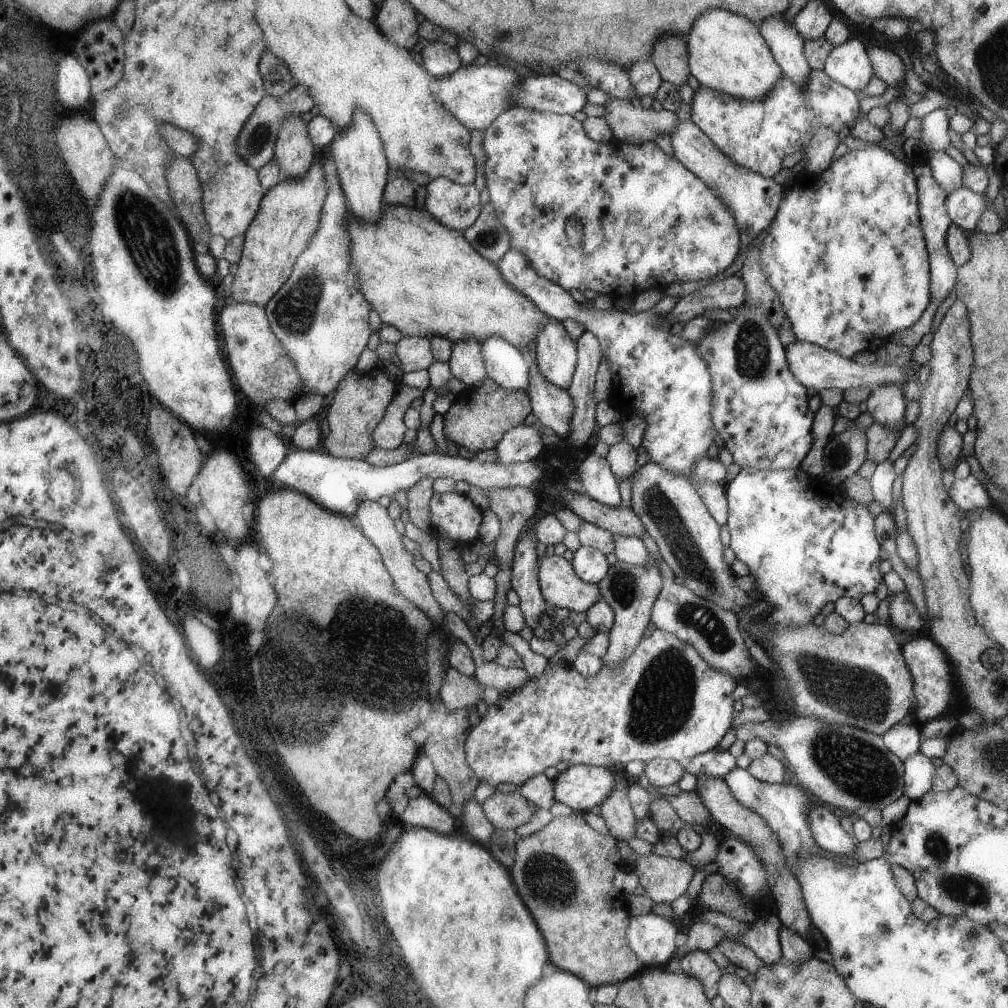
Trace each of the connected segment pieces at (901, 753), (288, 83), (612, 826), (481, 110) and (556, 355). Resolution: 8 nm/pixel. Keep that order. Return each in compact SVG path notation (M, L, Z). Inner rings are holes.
M896 723L889 728L882 737L886 748L893 752L901 761L919 752L921 730L915 725Z
M266 48L260 60L261 76L264 78L265 94L275 99L282 99L294 86L294 76L290 68L275 53Z
M616 769L618 776L617 787L613 788L613 793L600 805L600 816L604 818L605 824L610 834L616 840L626 840L635 836L636 817L632 811L630 801L628 801L627 790L630 781L626 779L621 769Z
M488 62L484 65L462 65L456 72L437 77L434 82L434 98L470 131L486 130L513 104L513 86L521 77L516 71L504 65Z
M550 319L535 338L539 371L551 383L567 388L576 374L579 358L577 341L572 340L562 322Z

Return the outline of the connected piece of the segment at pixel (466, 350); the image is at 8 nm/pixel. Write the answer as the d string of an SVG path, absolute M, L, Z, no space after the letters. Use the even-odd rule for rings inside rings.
M474 339L453 343L448 364L453 376L464 382L466 388L479 387L488 375L481 342Z

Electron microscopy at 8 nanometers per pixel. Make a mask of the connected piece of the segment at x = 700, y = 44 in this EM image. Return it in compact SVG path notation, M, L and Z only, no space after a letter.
M708 9L685 37L689 74L700 85L733 97L762 100L784 75L756 23L730 9Z

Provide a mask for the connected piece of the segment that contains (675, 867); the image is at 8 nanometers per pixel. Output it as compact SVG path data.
M655 854L637 855L631 869L636 882L646 889L654 903L671 904L686 893L695 868L684 859L661 857Z

